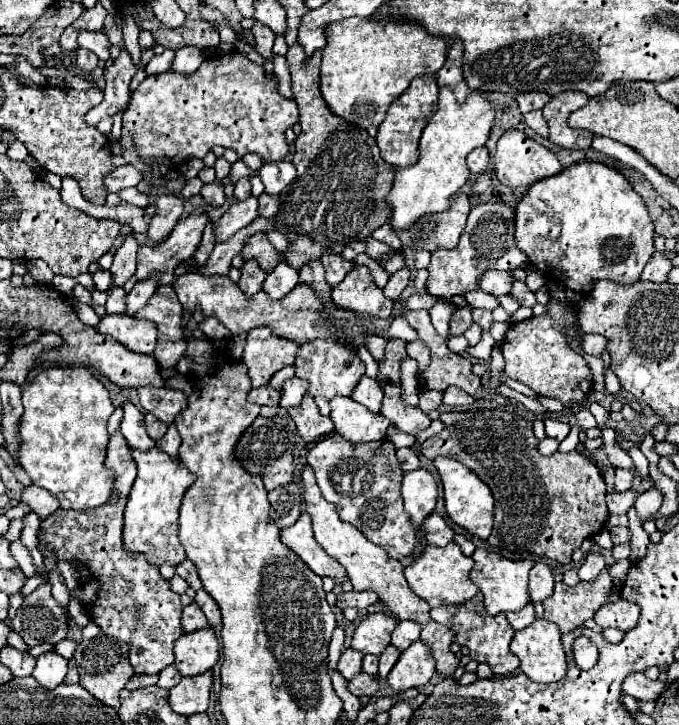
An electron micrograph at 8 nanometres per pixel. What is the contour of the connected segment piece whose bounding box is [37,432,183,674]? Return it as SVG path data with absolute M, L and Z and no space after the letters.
M115 432L109 438L107 444L107 458L105 468L113 472L113 496L115 500L105 502L103 506L91 508L83 514L75 510L57 510L55 514L41 520L37 540L39 540L39 552L43 558L55 558L55 560L67 560L71 562L79 572L79 584L71 590L71 596L85 608L89 618L93 620L93 606L95 606L95 624L99 630L107 636L113 636L125 644L129 644L129 662L133 666L135 674L159 674L165 666L173 664L173 642L181 636L181 602L179 594L171 590L169 580L165 580L159 572L157 564L151 564L145 556L133 556L123 548L123 510L127 494L133 486L133 480L137 476L137 466L129 456L129 446L121 432Z

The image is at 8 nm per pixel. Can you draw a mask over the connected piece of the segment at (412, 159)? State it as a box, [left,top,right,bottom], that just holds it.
[377,74,439,168]

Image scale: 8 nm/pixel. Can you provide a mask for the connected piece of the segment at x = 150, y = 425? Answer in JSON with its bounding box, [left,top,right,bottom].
[147,414,167,440]

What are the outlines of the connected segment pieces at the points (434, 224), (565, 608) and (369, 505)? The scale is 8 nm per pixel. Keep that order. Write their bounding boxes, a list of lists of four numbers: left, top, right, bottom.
[[409,192,469,252],[543,568,611,634],[307,434,415,560]]

